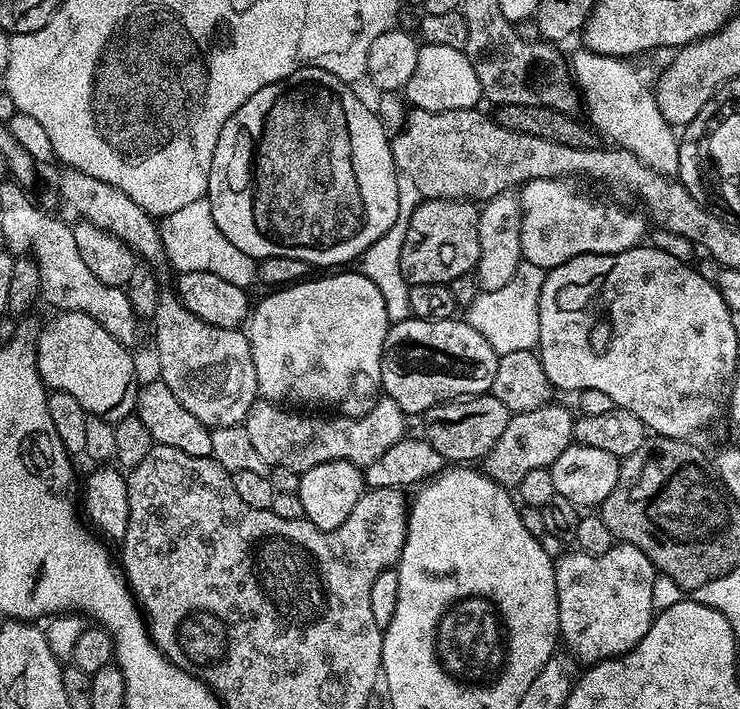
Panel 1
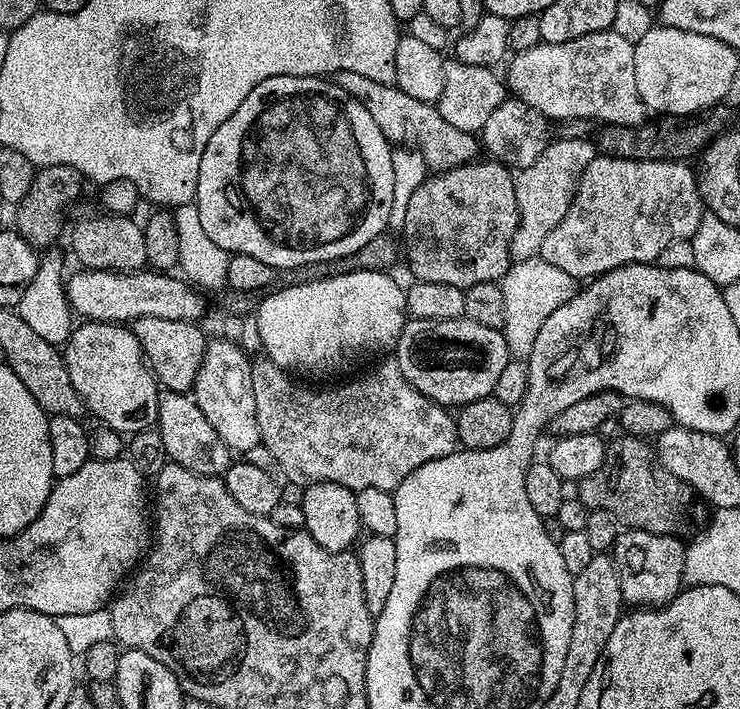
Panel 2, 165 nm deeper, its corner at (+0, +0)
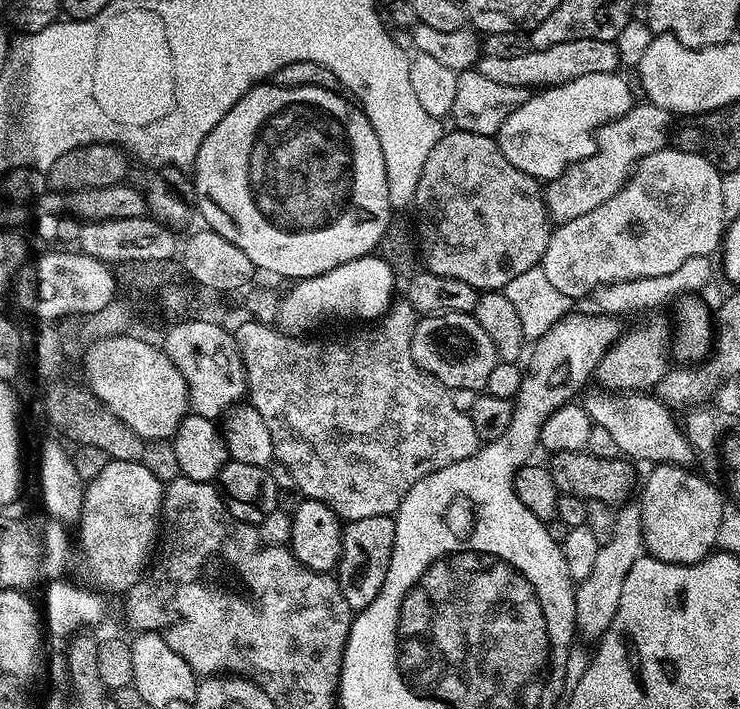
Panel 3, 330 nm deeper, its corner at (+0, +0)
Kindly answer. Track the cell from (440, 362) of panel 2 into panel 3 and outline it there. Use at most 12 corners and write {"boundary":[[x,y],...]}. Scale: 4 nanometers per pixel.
{"boundary":[[472,314],[417,319],[414,362],[479,393],[494,342]]}

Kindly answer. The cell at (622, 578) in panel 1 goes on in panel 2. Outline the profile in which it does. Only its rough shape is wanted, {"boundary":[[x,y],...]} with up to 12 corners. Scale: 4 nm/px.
{"boundary":[[621,531],[610,555],[625,605],[659,608],[682,590],[685,541]]}

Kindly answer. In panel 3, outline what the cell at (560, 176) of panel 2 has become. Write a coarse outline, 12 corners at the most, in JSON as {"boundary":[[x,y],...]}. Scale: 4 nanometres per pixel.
{"boundary":[[640,102],[595,132],[594,155],[547,181],[556,224],[610,202],[666,147],[673,113]]}

